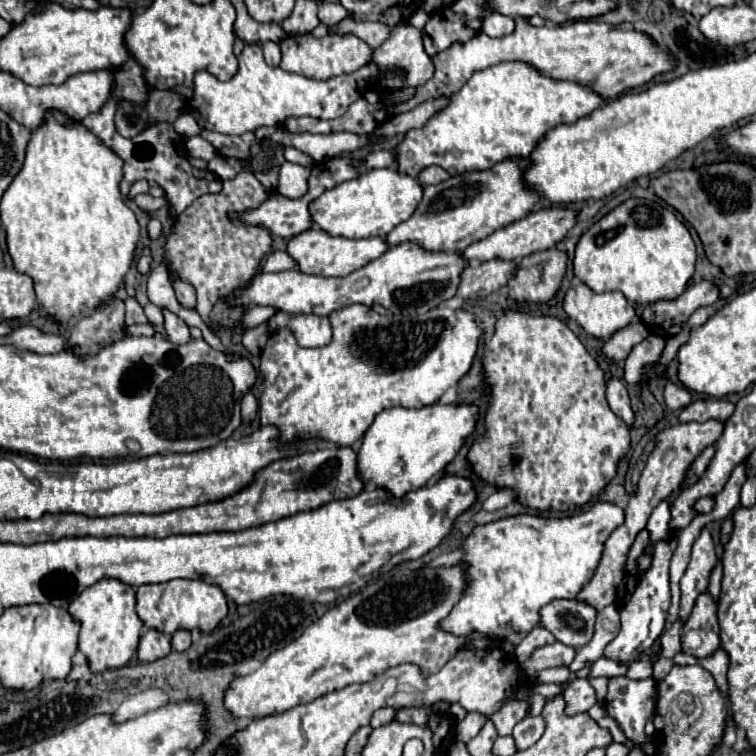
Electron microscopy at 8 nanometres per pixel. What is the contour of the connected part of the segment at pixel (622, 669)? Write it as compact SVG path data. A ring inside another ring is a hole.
M601 656L593 666L591 666L591 676L625 676L627 668L633 662L619 662L619 660L611 660Z

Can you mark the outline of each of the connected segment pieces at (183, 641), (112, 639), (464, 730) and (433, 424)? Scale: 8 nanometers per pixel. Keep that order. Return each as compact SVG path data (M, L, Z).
M185 630L175 632L173 638L171 638L171 646L173 646L173 650L177 650L177 652L189 650L189 648L191 648L191 634L185 632Z
M115 578L99 580L89 586L69 604L69 614L81 622L79 632L79 650L89 658L89 666L95 672L103 672L109 668L125 666L131 656L137 652L143 620L137 616L137 592L129 584L123 584Z
M469 712L469 714L457 724L457 738L459 738L461 742L469 742L471 738L475 738L475 736L479 734L479 730L485 726L485 722L487 722L487 716Z
M431 404L419 410L389 408L383 410L371 428L365 432L365 440L359 448L359 476L363 482L375 482L391 490L395 496L403 496L409 490L425 486L435 474L457 456L465 440L475 432L481 418L477 404Z

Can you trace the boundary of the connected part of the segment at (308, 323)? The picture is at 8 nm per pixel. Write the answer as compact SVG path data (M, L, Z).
M277 312L273 318L269 318L271 332L275 332L283 326L291 328L299 346L303 346L303 348L319 348L331 340L331 326L325 316Z

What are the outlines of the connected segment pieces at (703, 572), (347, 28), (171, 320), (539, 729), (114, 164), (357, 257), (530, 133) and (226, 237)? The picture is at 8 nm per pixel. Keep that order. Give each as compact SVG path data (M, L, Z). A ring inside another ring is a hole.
M703 528L699 538L693 542L691 560L689 560L689 566L681 578L681 612L679 612L679 616L683 620L687 620L687 616L691 614L695 598L703 590L707 590L709 574L715 564L717 564L715 544L713 544L709 530Z
M351 18L339 22L339 34L359 34L371 48L379 48L391 36L391 30L393 28L383 22L351 22Z
M163 310L163 316L165 316L165 332L167 332L169 340L175 344L185 344L191 338L189 326L169 310Z
M525 716L523 722L519 722L519 726L515 726L513 730L513 738L515 738L515 746L517 750L525 750L529 746L533 746L545 732L545 722L543 718L531 718Z
M49 108L41 126L31 134L21 172L1 198L1 224L7 230L7 246L15 270L33 278L37 302L55 320L67 322L73 316L91 314L95 306L117 292L133 262L139 224L119 192L121 176L123 160L111 148L81 122Z
M317 226L311 230L305 230L303 234L293 236L287 244L287 252L295 258L295 262L299 264L299 270L305 274L317 274L317 276L349 276L351 272L377 260L387 250L389 250L389 244L385 238L349 240L343 236L331 236L329 232Z
M501 62L487 70L475 72L473 78L457 94L451 96L451 102L445 110L429 118L429 122L423 128L413 128L405 134L403 142L395 148L399 172L417 176L427 166L441 166L451 176L455 176L469 170L485 170L505 158L513 158L513 156L527 158L539 146L539 142L545 138L549 130L553 130L559 124L577 122L579 118L589 116L593 110L601 108L603 104L605 98L595 90L591 90L589 86L583 86L579 82L549 78L527 62Z
M251 170L239 172L231 182L223 184L221 194L197 198L173 224L165 238L163 260L173 278L191 284L197 292L197 312L205 320L217 300L233 294L239 284L247 284L259 272L261 260L271 252L273 238L263 226L251 226L231 220L231 212L247 212L259 208L269 198L269 190L255 178Z

